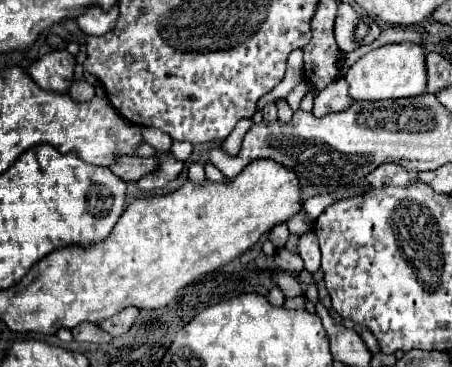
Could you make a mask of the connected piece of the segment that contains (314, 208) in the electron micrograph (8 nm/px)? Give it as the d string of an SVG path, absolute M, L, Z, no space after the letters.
M316 195L316 197L308 199L308 201L304 203L304 209L306 209L306 213L308 213L308 219L310 219L310 221L316 221L316 217L318 217L328 205L332 205L334 201L336 201L334 195Z

